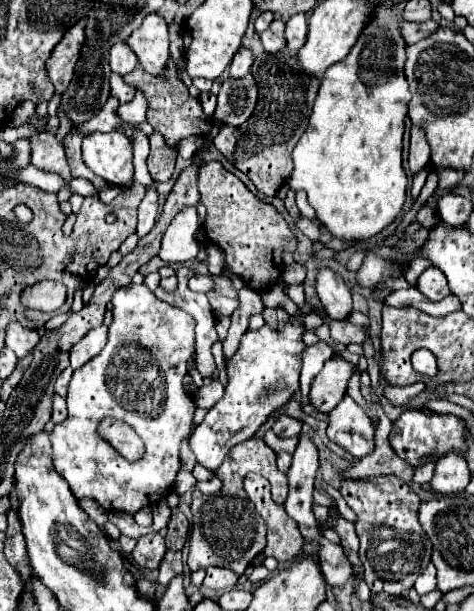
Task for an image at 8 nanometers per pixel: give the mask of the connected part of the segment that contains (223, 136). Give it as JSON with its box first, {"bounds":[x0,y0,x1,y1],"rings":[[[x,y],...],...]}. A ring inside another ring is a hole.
{"bounds":[213,49,319,197],"rings":[[[289,49],[279,51],[277,55],[257,55],[251,73],[259,87],[255,113],[241,127],[221,125],[221,131],[213,139],[213,145],[253,181],[257,191],[273,197],[287,183],[293,171],[291,151],[307,129],[311,107],[319,89],[319,77],[307,73],[297,61],[297,51]]]}

